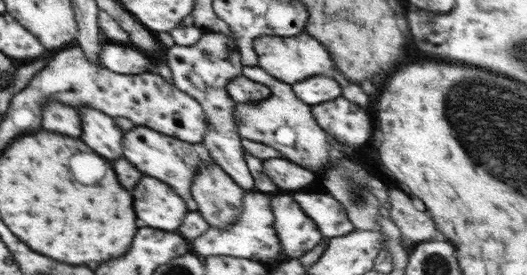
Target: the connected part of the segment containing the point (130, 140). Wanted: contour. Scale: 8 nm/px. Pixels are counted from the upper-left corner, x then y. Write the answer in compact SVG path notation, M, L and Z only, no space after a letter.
M135 126L125 132L122 143L123 157L129 163L133 163L141 173L151 175L155 179L161 179L163 183L173 187L173 191L177 191L177 195L181 195L185 199L189 211L197 210L198 205L192 199L192 193L190 192L191 183L193 183L198 169L203 164L216 164L212 161L212 157L202 143L187 143L173 136L142 126Z

